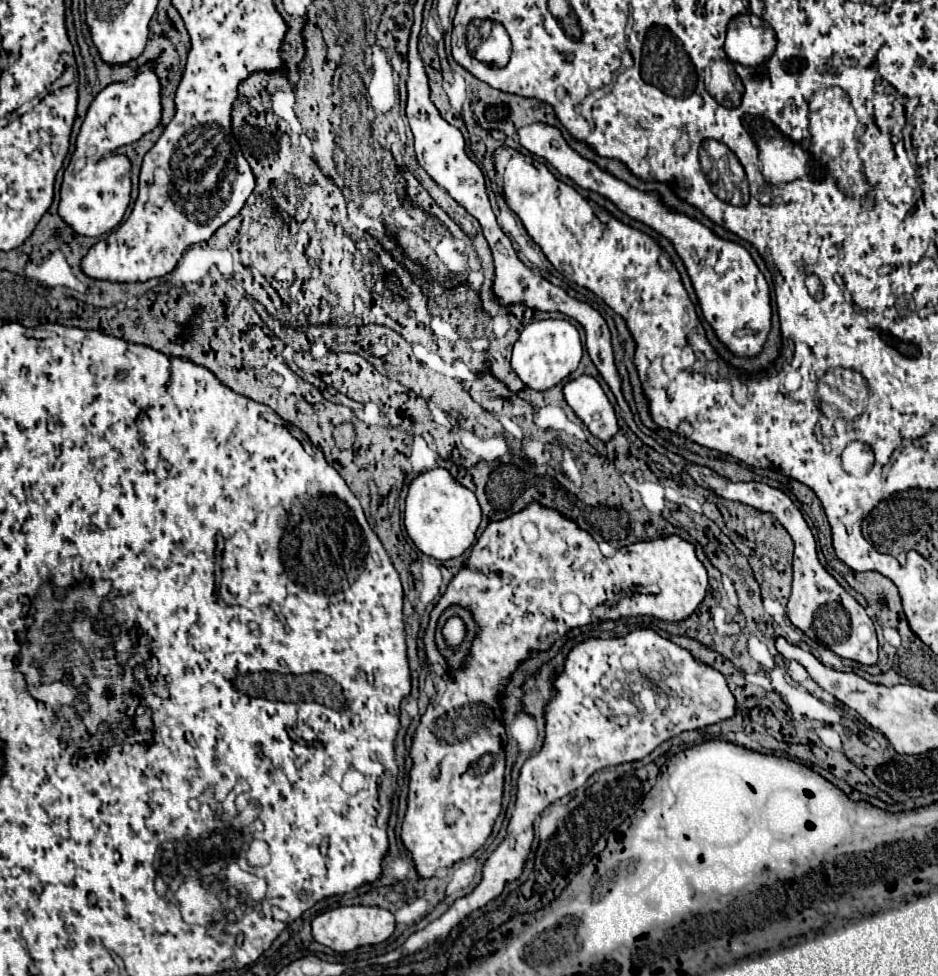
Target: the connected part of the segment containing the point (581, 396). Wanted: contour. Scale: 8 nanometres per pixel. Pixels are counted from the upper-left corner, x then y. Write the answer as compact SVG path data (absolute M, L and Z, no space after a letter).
M581 375L567 381L563 387L563 395L567 405L597 439L609 441L615 437L615 433L619 431L615 409L593 377Z

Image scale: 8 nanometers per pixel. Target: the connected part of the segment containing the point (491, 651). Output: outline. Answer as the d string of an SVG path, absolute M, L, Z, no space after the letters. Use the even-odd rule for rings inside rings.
M539 503L489 525L433 609L425 633L427 661L441 693L421 717L411 747L413 769L401 839L415 861L417 873L433 877L439 869L471 857L491 835L501 813L505 777L507 735L499 715L503 711L501 695L519 665L539 649L541 625L553 623L559 635L565 635L573 627L589 625L597 605L607 605L613 621L647 615L679 623L695 613L705 593L707 571L697 561L693 543L677 535L639 541L605 559L589 533ZM529 523L537 527L531 539ZM565 593L577 595L579 607L561 607L559 599ZM451 605L473 613L477 625L469 655L459 669L449 667L435 645L437 619Z

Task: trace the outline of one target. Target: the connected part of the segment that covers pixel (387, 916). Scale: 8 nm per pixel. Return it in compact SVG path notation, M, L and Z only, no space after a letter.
M340 906L317 915L311 923L311 929L313 929L313 939L317 943L321 943L337 953L347 953L347 951L353 951L355 947L377 945L377 943L387 941L391 937L391 933L395 931L395 917L387 909L381 909L381 907Z

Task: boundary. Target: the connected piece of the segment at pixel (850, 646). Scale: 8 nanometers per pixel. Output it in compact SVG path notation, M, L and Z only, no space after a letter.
M685 461L685 471L693 477L693 481L697 485L715 491L723 499L741 501L763 513L771 513L787 529L787 533L793 537L793 543L795 543L791 599L787 603L789 621L795 627L799 627L809 639L831 649L839 657L853 659L863 665L875 665L877 663L877 637L875 637L873 621L867 615L867 611L819 563L817 549L815 549L815 537L813 537L811 529L807 527L801 511L795 507L795 503L783 491L773 489L765 483L759 483L759 489L755 483L733 483L733 481L717 475L715 471L695 465L695 463L689 463L689 461Z

